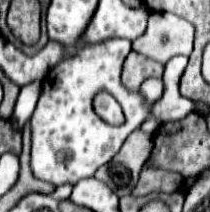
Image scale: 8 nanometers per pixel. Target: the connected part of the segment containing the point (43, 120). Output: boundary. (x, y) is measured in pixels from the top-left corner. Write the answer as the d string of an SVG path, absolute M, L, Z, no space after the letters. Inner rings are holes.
M104 40L95 45L81 46L72 58L64 58L44 78L44 88L32 114L32 172L56 186L64 182L76 184L82 178L94 176L96 168L106 164L128 138L130 132L150 116L148 104L140 92L130 92L120 82L124 58L130 52L130 40ZM96 92L110 92L124 112L124 124L106 124L92 108Z

